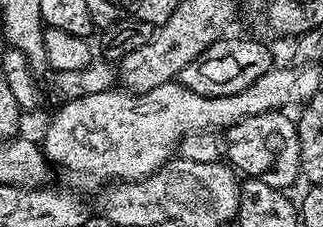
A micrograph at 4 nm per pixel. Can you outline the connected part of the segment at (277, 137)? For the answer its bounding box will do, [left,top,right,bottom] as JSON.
[223,110,301,190]

